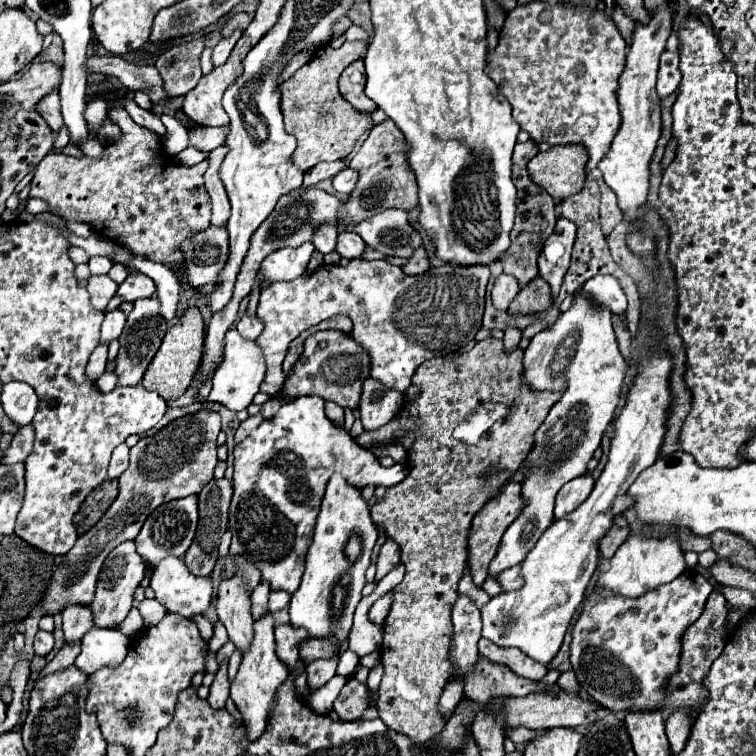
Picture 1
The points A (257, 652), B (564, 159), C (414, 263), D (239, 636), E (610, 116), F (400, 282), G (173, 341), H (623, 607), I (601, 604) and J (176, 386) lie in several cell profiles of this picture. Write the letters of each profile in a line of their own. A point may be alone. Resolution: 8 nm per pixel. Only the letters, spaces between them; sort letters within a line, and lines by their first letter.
A
B
C
D
E
F
G J
H I

